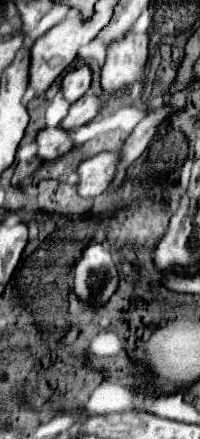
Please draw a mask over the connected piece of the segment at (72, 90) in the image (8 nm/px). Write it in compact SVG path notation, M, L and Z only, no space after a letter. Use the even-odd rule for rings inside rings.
M88 67L74 69L74 71L64 75L64 79L60 83L60 91L68 103L74 103L88 91L90 81L92 81L92 75L90 75Z

